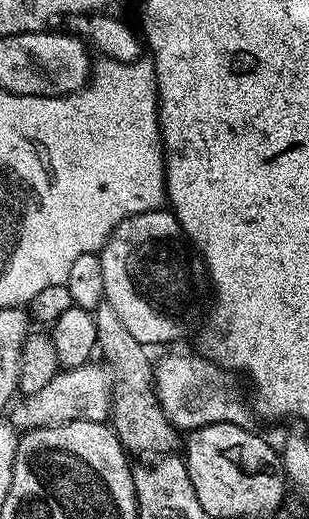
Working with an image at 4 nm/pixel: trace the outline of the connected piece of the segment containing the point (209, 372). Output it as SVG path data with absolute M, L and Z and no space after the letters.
M169 355L166 359L156 360L155 390L165 416L183 433L192 433L216 423L249 427L249 418L254 417L255 411L250 404L249 407L245 404L245 395L241 392L242 380L220 363L201 355Z

